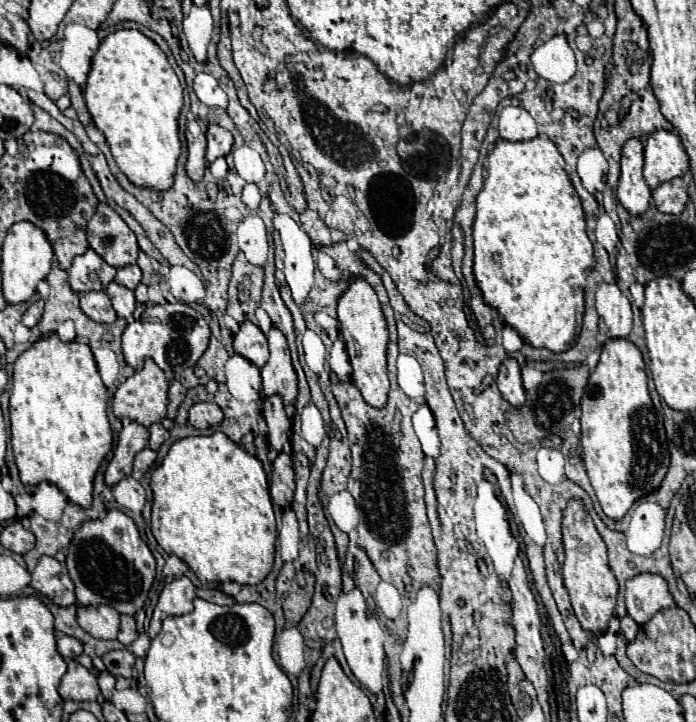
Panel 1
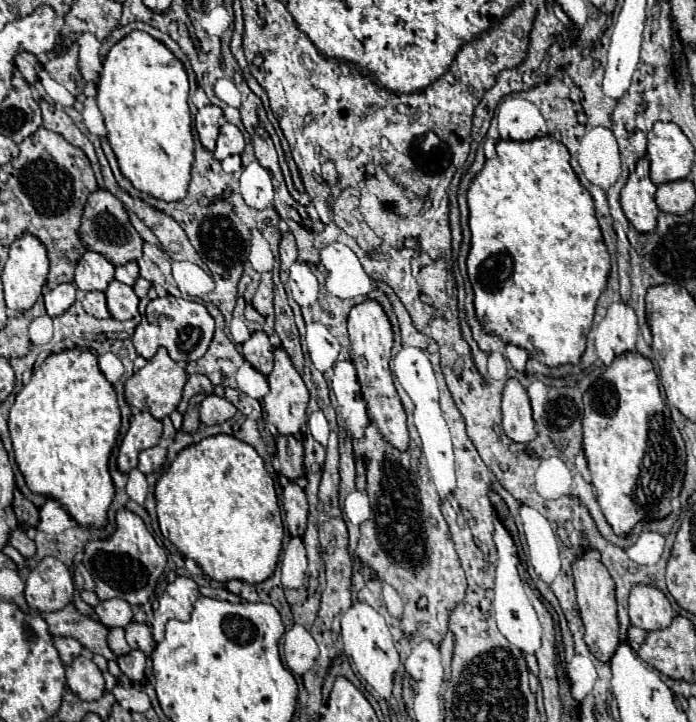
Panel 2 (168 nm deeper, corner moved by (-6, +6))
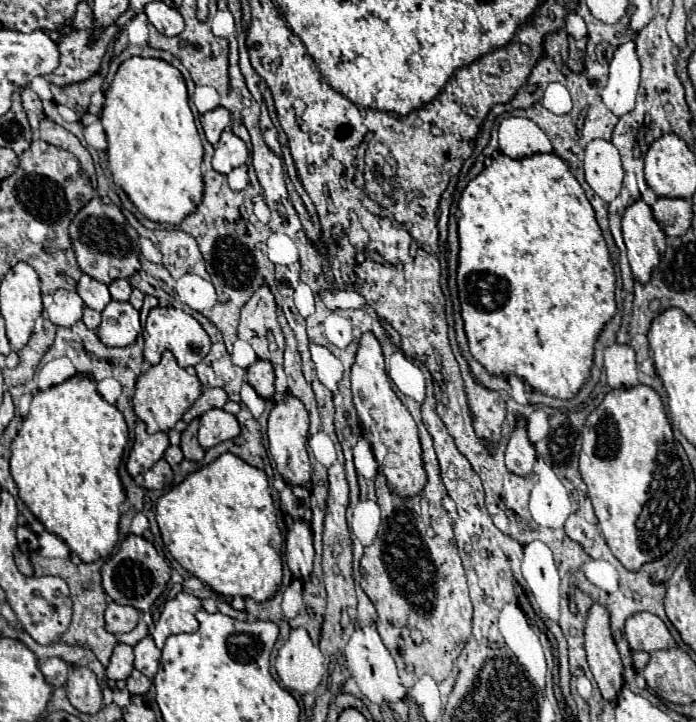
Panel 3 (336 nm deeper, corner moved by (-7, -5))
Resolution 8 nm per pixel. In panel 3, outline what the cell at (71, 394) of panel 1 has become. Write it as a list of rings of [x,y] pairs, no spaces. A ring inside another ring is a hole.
[[[74,375],[62,385],[38,391],[32,399],[30,415],[12,443],[10,469],[20,491],[20,499],[44,525],[44,529],[60,537],[68,545],[70,553],[82,563],[92,563],[110,555],[118,543],[120,505],[126,501],[118,467],[126,445],[128,429],[122,413],[114,405],[106,403],[96,391],[96,381],[84,375]]]

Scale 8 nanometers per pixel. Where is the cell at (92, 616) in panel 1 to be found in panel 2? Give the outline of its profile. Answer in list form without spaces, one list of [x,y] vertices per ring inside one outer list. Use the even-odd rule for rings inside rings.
[[[119,598],[99,602],[95,606],[95,614],[97,614],[99,622],[107,628],[125,628],[133,620],[131,606]]]

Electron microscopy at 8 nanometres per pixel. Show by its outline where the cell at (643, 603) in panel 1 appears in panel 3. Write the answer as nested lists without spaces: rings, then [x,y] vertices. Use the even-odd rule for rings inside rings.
[[[636,613],[626,621],[624,635],[632,651],[660,651],[668,649],[672,635],[668,627],[652,613]]]

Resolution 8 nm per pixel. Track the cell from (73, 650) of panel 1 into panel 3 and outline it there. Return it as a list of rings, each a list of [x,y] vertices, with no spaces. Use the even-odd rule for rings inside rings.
[[[52,657],[52,659],[46,659],[46,661],[40,661],[38,663],[44,679],[48,679],[48,683],[52,687],[62,687],[68,679],[68,671],[70,671],[70,665],[58,657]]]

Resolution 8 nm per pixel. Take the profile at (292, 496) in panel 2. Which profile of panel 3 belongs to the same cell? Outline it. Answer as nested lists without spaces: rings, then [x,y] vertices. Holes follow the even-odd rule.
[[[296,519],[290,525],[286,537],[286,563],[292,571],[292,577],[306,581],[312,575],[312,561],[314,561],[312,531],[304,519]]]

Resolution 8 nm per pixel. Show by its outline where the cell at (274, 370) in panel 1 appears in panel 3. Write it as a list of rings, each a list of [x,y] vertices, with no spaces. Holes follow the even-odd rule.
[[[288,395],[288,399],[284,403],[274,405],[274,409],[270,413],[270,419],[268,419],[270,453],[274,457],[274,463],[276,463],[276,469],[278,469],[280,477],[288,485],[304,487],[312,479],[312,467],[310,467],[308,451],[306,451],[306,435],[308,435],[308,413],[306,413],[300,399]]]

